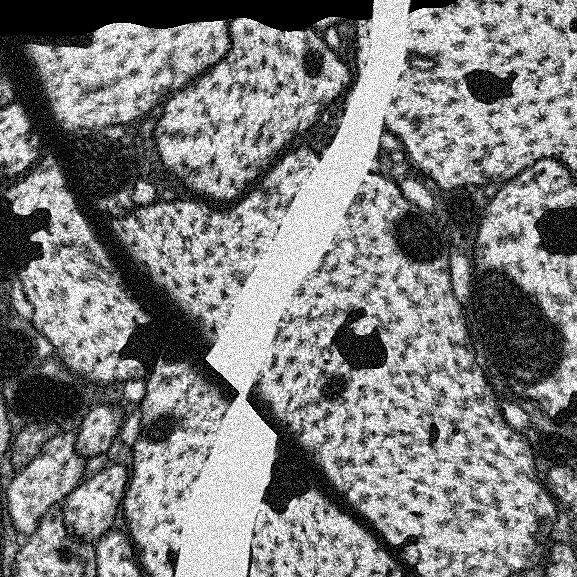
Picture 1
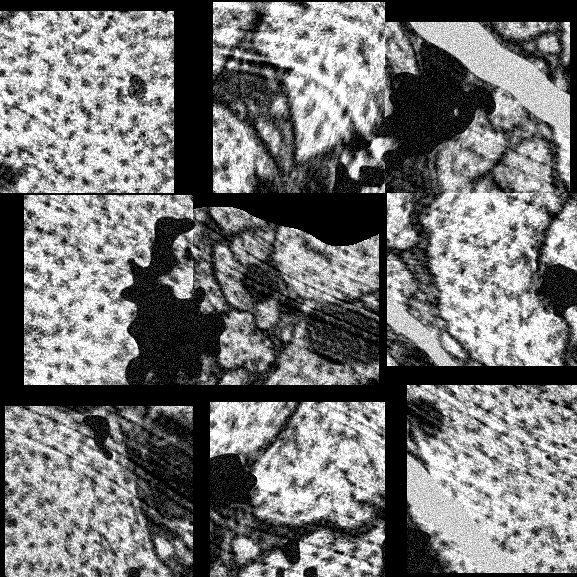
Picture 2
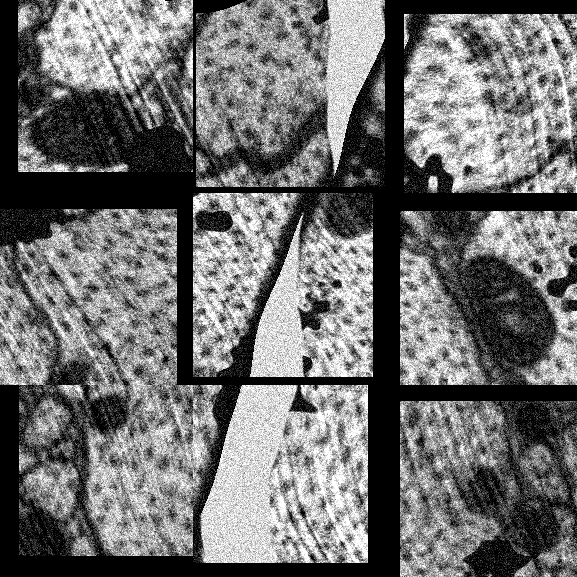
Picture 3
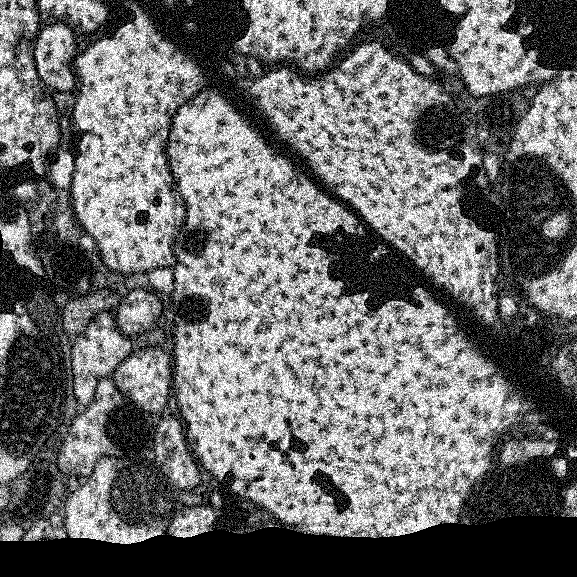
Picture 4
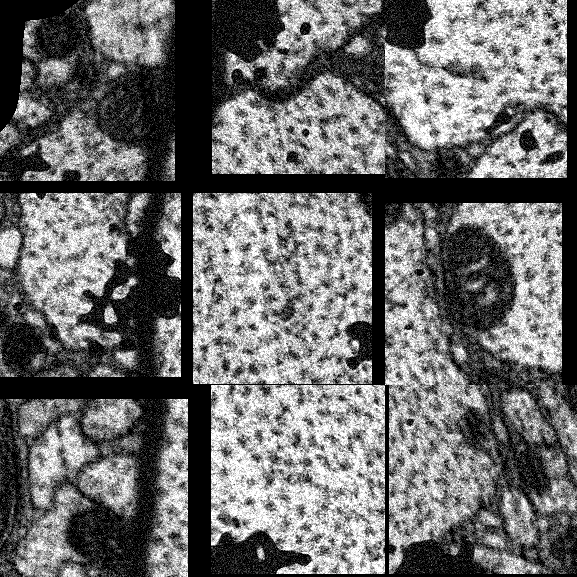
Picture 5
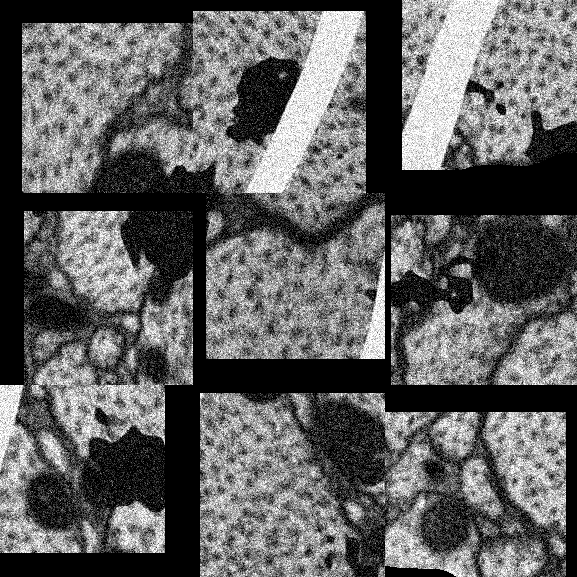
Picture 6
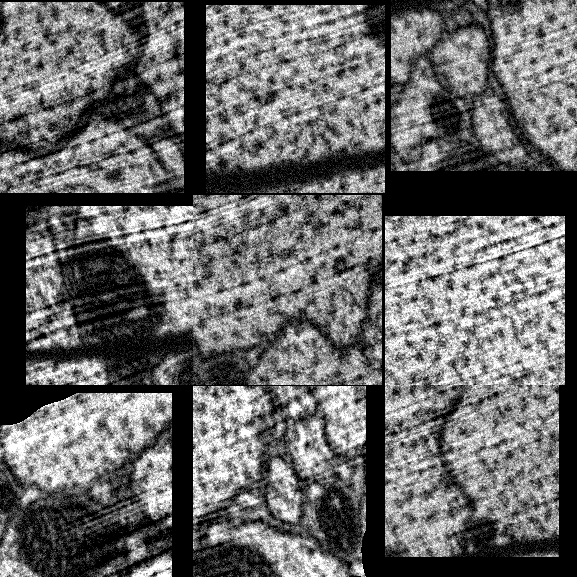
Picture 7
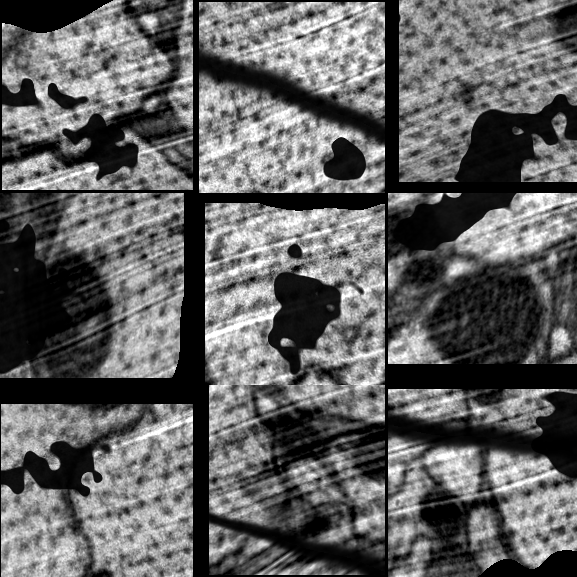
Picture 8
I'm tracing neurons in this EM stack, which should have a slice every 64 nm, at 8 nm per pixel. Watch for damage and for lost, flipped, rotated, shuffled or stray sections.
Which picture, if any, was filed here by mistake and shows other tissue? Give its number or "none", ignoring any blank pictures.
none

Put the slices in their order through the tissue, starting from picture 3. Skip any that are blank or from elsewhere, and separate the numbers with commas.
3, 5, 4, 8, 2, 7, 6, 1

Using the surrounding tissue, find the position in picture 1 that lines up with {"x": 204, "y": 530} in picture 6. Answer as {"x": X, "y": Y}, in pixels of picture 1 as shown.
{"x": 356, "y": 409}

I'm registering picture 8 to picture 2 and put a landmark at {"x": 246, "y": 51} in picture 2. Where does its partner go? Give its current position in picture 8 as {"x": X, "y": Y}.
{"x": 162, "y": 100}

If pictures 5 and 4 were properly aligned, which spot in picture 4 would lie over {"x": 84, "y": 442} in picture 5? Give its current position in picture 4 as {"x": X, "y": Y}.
{"x": 118, "y": 340}

